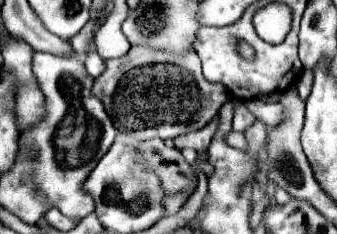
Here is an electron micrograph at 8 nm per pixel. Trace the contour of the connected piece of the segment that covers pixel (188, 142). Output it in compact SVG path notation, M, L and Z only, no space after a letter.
M214 118L210 124L206 124L206 128L198 130L198 132L190 132L190 134L186 134L186 136L178 136L178 138L174 140L174 146L176 146L178 150L192 148L192 150L198 152L198 154L206 154L208 144L210 144L210 140L212 140L212 136L214 136L214 132L216 132L216 126L218 126L218 118Z

